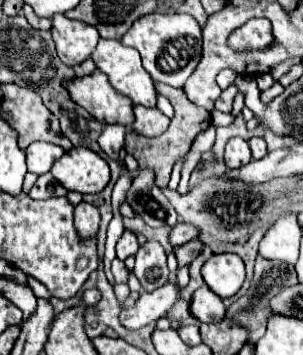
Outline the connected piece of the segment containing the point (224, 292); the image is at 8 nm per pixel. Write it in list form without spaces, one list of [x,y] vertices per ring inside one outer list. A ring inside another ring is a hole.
[[[213,254],[203,264],[201,274],[219,298],[231,298],[243,286],[245,266],[237,254]]]

